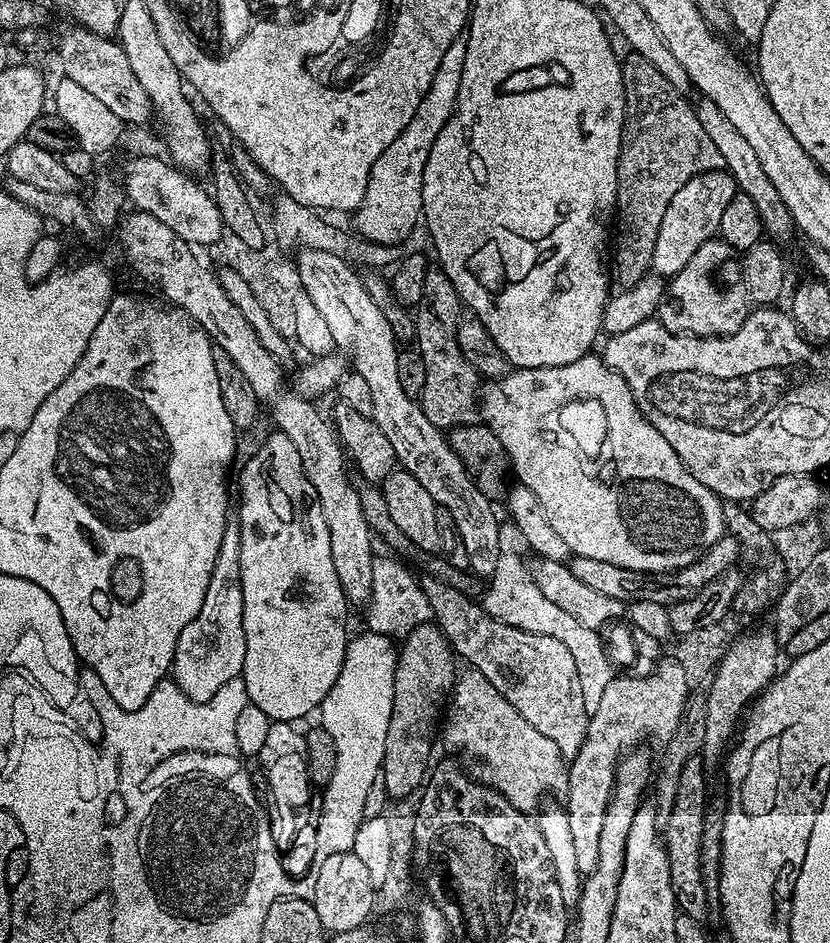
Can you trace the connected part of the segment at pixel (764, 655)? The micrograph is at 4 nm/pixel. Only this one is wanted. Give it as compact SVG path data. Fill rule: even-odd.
M771 631L754 632L737 638L729 643L725 654L721 658L716 671L707 687L706 702L706 736L699 752L703 762L703 772L709 776L721 769L725 754L732 738L728 735L737 729L740 718L737 715L747 709L756 696L761 694L776 678L780 645Z

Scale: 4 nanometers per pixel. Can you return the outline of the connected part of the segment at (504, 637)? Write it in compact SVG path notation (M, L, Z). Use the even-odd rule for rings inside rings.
M425 575L420 583L430 604L431 619L448 639L453 653L459 659L461 656L465 660L463 662L465 665L478 669L483 676L490 678L492 685L504 693L506 699L514 706L514 710L518 710L518 714L522 714L522 718L526 718L526 722L530 722L534 730L546 734L546 738L550 738L550 742L558 746L558 750L565 758L576 756L578 750L582 750L582 742L586 739L590 714L582 698L582 682L578 682L578 666L574 666L574 657L570 654L570 650L566 650L566 646L562 646L558 638L506 626L506 622L490 615L483 603L477 602L462 590L446 586L434 577Z

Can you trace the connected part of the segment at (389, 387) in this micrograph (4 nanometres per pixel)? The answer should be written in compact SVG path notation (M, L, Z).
M306 248L297 256L300 257L295 257L294 263L301 274L301 286L314 302L315 309L322 314L335 347L347 353L351 365L352 362L354 364L354 371L366 378L373 402L371 417L393 443L397 465L403 471L414 474L418 482L422 482L426 494L434 498L437 509L444 511L445 508L448 511L448 516L460 535L460 544L468 559L467 567L477 577L490 578L500 557L498 534L501 521L496 520L496 512L492 509L495 508L493 501L488 500L482 490L478 490L476 481L452 449L447 435L436 428L430 418L426 418L419 403L408 396L406 390L402 390L398 378L398 345L387 314L376 305L375 298L360 281L360 276L356 273L359 271L338 258L338 254Z

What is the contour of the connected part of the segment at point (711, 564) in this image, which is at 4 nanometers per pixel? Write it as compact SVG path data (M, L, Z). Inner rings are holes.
M729 534L724 535L714 546L710 546L694 563L685 568L679 568L673 572L635 572L626 570L626 566L613 566L610 562L601 562L598 558L582 558L572 556L567 561L570 574L578 578L578 582L583 582L585 586L591 586L595 592L606 594L606 598L618 598L625 606L633 600L645 600L646 602L658 602L665 606L677 604L680 600L690 598L702 590L718 574L730 570L739 561L739 544L734 537Z

